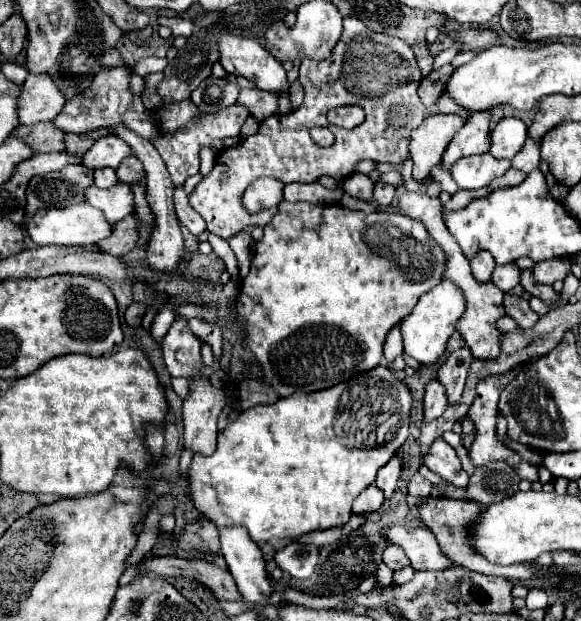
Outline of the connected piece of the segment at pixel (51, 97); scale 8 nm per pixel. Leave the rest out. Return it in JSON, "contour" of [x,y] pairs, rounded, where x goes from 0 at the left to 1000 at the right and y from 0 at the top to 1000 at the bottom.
{"contour":[[[52,118],[38,140],[41,143],[31,166],[34,201],[62,201],[69,195],[86,195],[107,179],[114,166],[110,150],[96,140],[93,127],[83,118]]]}

